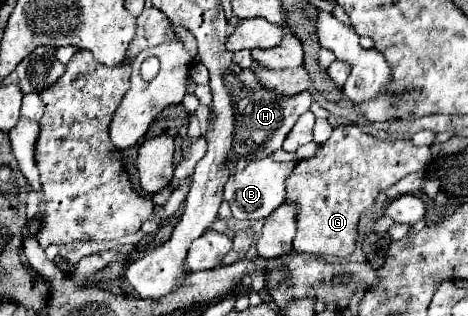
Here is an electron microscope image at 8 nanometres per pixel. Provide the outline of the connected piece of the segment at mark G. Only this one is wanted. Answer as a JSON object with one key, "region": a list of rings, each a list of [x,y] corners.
{"region":[[[338,126],[334,128],[332,136],[318,146],[316,154],[312,158],[300,160],[286,182],[286,200],[294,202],[298,206],[296,214],[296,236],[294,236],[294,250],[300,254],[330,254],[346,258],[354,252],[356,240],[358,240],[358,222],[360,216],[376,202],[380,192],[386,192],[390,186],[394,186],[404,176],[426,170],[426,166],[432,160],[430,146],[414,146],[410,140],[404,138],[388,138],[380,140],[366,132],[362,132],[358,126]]]}

